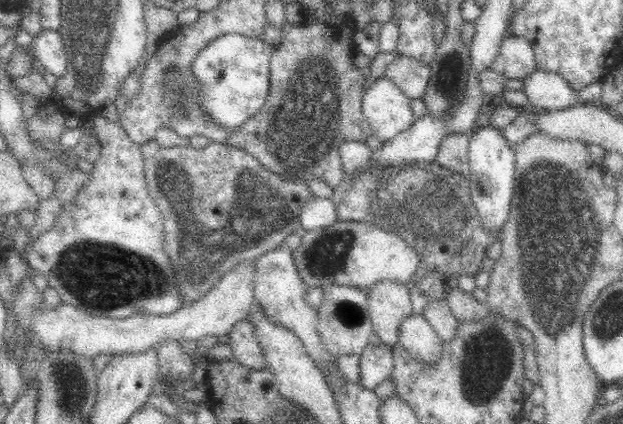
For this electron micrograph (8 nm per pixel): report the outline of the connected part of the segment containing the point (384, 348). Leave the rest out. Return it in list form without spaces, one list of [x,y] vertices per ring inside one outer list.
[[[368,344],[360,355],[357,383],[369,390],[375,390],[391,377],[393,368],[395,368],[395,358],[390,345]]]

